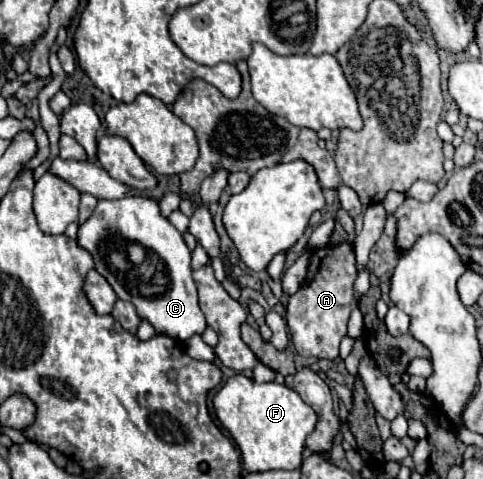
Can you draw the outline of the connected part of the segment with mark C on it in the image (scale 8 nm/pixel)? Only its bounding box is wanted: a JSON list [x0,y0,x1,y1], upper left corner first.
[77,194,207,340]

